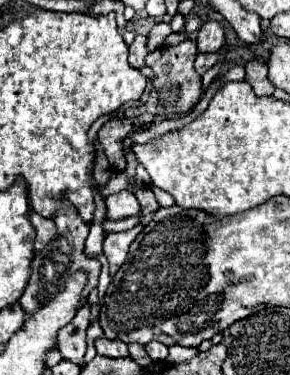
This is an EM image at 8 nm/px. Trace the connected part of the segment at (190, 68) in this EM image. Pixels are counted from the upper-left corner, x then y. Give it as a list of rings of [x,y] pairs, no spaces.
[[[184,40],[178,46],[162,46],[156,48],[146,56],[146,64],[152,68],[154,74],[154,86],[150,92],[150,98],[142,106],[146,112],[152,112],[162,118],[176,118],[188,112],[200,98],[200,86],[202,78],[194,70],[194,58],[196,58],[196,44],[192,40]]]

